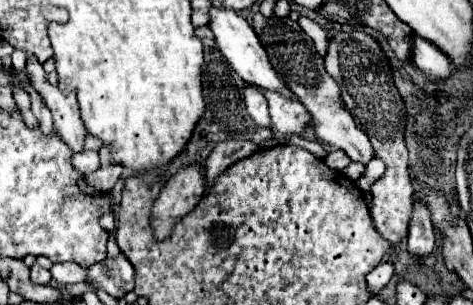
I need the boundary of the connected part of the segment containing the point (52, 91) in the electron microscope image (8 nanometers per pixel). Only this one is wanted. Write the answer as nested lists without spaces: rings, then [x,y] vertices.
[[[34,55],[28,57],[26,73],[28,73],[34,89],[42,95],[46,107],[52,111],[54,129],[58,131],[62,141],[68,143],[74,151],[82,151],[86,127],[80,119],[80,109],[78,109],[78,101],[74,99],[74,91],[64,93],[56,85],[48,83],[46,71],[42,69],[42,65],[38,63],[38,59]]]

